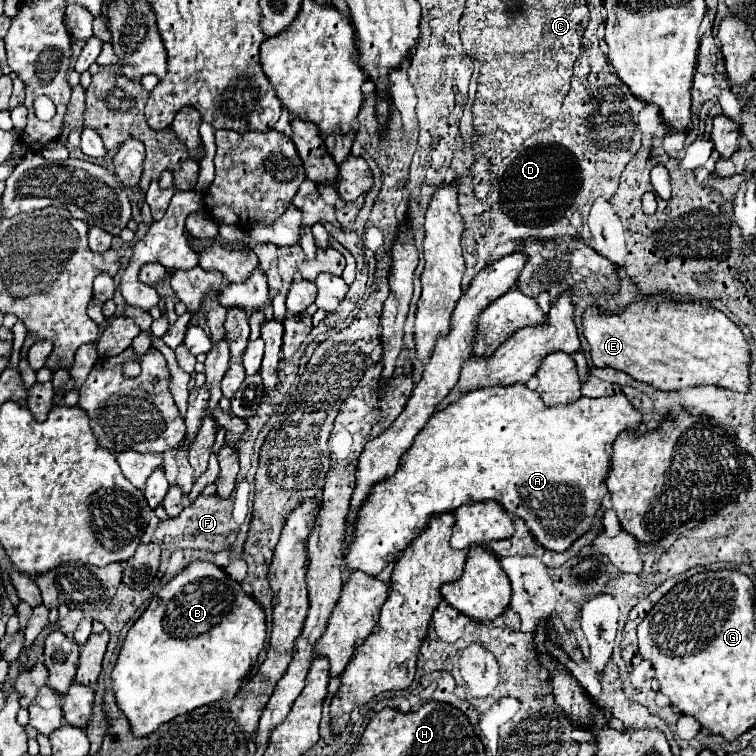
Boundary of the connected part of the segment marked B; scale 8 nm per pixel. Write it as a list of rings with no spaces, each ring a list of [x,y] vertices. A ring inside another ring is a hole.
[[[191,562],[153,596],[147,610],[129,628],[111,672],[115,702],[129,720],[133,736],[149,736],[175,716],[189,714],[217,700],[231,700],[255,664],[265,634],[265,612],[257,600],[243,594],[239,582],[231,580],[223,568],[211,562]]]

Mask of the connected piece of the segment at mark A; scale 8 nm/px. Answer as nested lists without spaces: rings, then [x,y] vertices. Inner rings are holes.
[[[525,384],[467,392],[447,408],[435,412],[415,436],[413,446],[401,456],[399,470],[371,488],[353,524],[351,544],[345,552],[345,568],[349,572],[361,570],[367,576],[377,576],[425,530],[431,514],[453,512],[463,504],[485,500],[497,500],[507,512],[525,520],[543,548],[565,552],[593,528],[593,518],[601,508],[601,478],[609,472],[615,438],[627,428],[635,430],[639,424],[641,414],[621,394],[579,398],[567,406],[545,406],[541,396]]]

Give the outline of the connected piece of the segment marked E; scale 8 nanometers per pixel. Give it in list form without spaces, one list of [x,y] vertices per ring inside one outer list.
[[[643,296],[617,312],[587,306],[583,336],[591,344],[591,358],[597,368],[621,370],[657,390],[715,384],[735,392],[749,392],[751,386],[749,344],[739,326],[711,306],[671,298],[657,302],[653,296]]]

